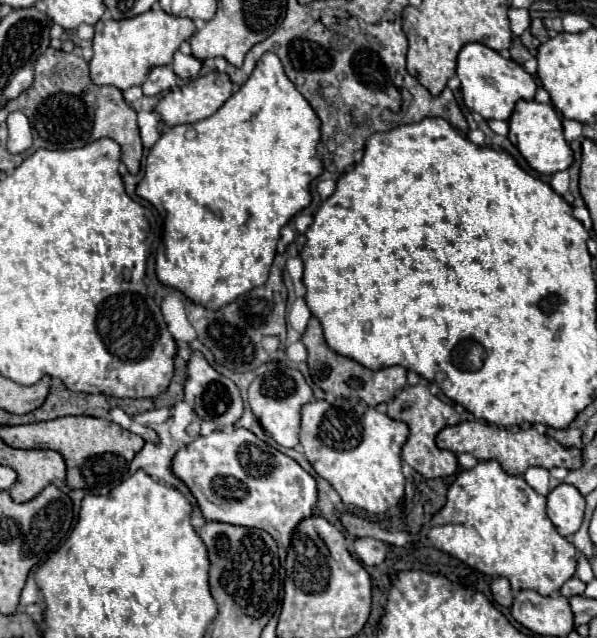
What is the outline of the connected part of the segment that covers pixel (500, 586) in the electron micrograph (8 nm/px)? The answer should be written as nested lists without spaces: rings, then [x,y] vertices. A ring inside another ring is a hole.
[[[495,578],[491,584],[491,592],[497,604],[507,606],[507,608],[513,604],[513,592],[511,592],[511,584],[507,578]]]

